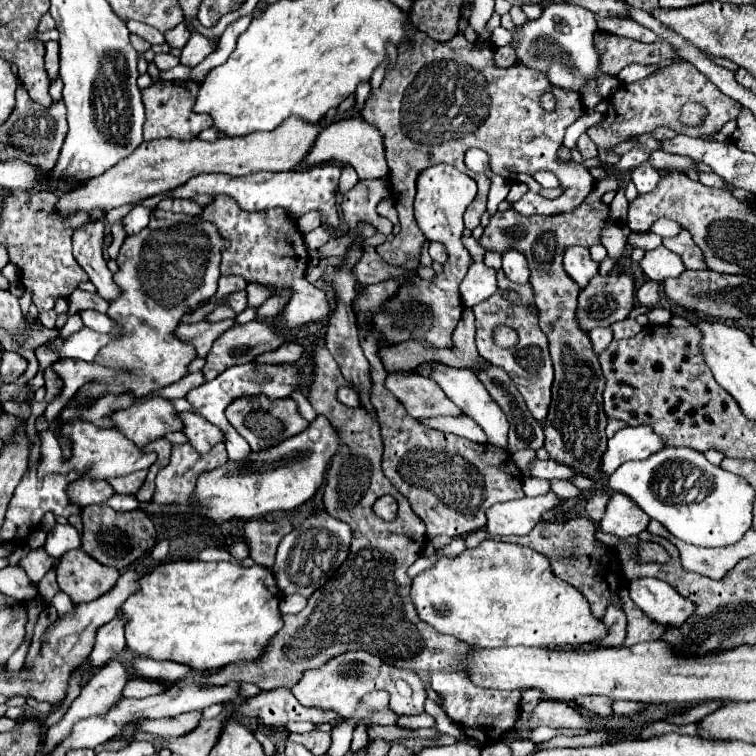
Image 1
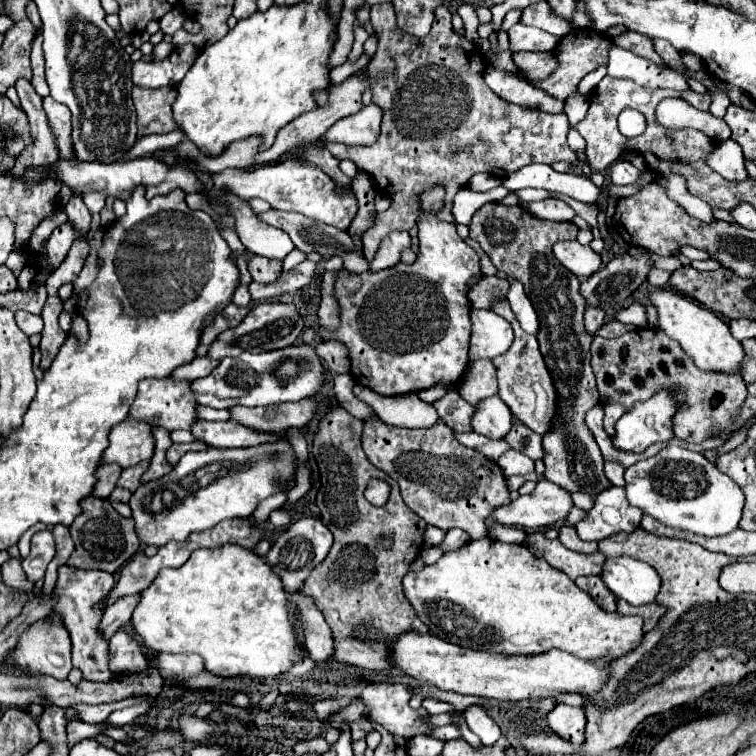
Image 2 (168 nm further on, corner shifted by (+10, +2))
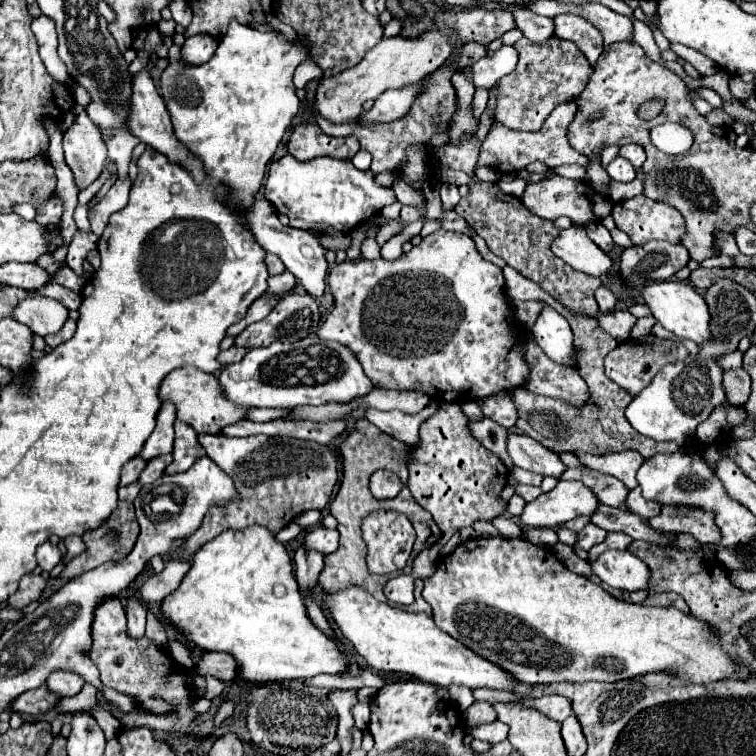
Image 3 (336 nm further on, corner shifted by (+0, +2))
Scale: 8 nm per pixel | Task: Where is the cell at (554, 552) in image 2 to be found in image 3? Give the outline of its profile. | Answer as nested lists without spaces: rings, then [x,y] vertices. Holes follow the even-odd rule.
[[[611,532],[611,534],[607,534],[607,538],[601,542],[601,544],[597,544],[597,546],[593,546],[591,550],[589,550],[589,560],[595,560],[601,552],[605,552],[607,548],[615,548],[615,550],[627,550],[627,546],[633,542],[633,538],[631,536],[627,536],[627,534],[621,534],[621,532]]]

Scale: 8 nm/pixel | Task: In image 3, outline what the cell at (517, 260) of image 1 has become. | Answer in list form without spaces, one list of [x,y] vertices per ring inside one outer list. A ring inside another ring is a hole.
[[[545,306],[541,316],[537,318],[535,326],[531,328],[535,342],[541,350],[561,366],[571,366],[571,352],[573,352],[573,332],[569,322],[559,316],[551,306]]]

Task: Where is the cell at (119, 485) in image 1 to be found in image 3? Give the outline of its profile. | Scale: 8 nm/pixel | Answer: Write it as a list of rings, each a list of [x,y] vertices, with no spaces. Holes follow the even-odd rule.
[[[157,456],[157,458],[151,458],[145,466],[145,470],[141,472],[139,476],[139,482],[141,484],[153,484],[157,478],[163,476],[167,464],[171,462],[171,456]]]

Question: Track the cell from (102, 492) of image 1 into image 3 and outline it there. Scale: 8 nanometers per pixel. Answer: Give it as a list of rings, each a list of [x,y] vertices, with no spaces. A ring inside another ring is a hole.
[[[141,456],[131,458],[131,460],[129,460],[129,462],[123,466],[123,472],[121,472],[121,486],[135,482],[135,480],[139,478],[139,474],[143,472],[145,464],[147,464],[147,462],[145,462]]]

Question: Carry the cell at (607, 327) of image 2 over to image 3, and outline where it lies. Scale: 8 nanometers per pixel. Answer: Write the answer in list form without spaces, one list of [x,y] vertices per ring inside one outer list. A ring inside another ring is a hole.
[[[653,316],[639,318],[639,320],[637,320],[637,324],[633,326],[633,338],[643,338],[643,336],[649,336],[649,334],[651,334],[653,324],[655,324],[655,318],[653,318]]]

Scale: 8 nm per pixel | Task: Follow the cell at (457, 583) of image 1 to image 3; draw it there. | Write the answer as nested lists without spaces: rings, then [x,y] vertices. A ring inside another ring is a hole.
[[[475,538],[469,542],[463,542],[461,546],[457,546],[453,550],[453,554],[445,556],[439,562],[437,572],[425,580],[425,588],[423,588],[423,598],[425,602],[431,606],[433,610],[433,618],[435,624],[447,632],[449,636],[453,636],[455,640],[459,640],[463,646],[467,646],[469,650],[473,650],[475,654],[483,656],[485,660],[499,664],[499,668],[511,672],[519,682],[527,682],[527,684],[551,684],[551,682],[589,682],[589,680],[597,680],[597,682],[619,682],[619,680],[631,680],[635,676],[643,676],[643,674],[651,674],[651,672],[665,672],[671,674],[675,678],[679,678],[683,684],[711,684],[711,682],[719,682],[719,680],[747,680],[751,678],[751,670],[747,666],[743,666],[737,658],[727,656],[727,652],[723,652],[723,646],[719,642],[719,634],[717,630],[707,624],[705,620],[699,620],[691,614],[683,614],[677,608],[649,608],[643,604],[631,604],[631,602],[623,602],[613,598],[609,592],[605,592],[599,584],[593,584],[589,578],[583,578],[575,572],[571,572],[569,568],[565,568],[553,550],[543,546],[535,546],[527,540],[515,538],[515,540],[505,540],[505,538]]]

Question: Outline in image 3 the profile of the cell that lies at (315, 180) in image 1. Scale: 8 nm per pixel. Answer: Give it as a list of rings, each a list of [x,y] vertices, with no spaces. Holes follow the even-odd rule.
[[[287,154],[271,164],[269,178],[265,182],[265,198],[279,214],[285,214],[295,228],[311,230],[319,228],[319,224],[327,224],[327,228],[351,232],[355,226],[377,216],[385,206],[393,204],[395,192],[393,188],[377,184],[371,170],[361,172],[349,160],[313,158],[301,162]]]

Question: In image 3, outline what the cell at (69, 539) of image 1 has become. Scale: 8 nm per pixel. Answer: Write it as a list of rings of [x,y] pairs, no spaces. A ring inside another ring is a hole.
[[[43,542],[39,548],[37,548],[37,560],[39,560],[39,566],[43,570],[53,570],[59,562],[61,562],[61,550],[57,546],[53,546],[51,542]]]

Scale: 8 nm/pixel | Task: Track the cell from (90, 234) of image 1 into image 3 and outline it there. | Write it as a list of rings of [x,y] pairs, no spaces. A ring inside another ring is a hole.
[[[79,104],[75,106],[73,126],[63,134],[63,148],[77,188],[83,190],[95,182],[95,178],[101,174],[103,162],[107,160],[107,146],[101,138],[99,128],[91,122]]]

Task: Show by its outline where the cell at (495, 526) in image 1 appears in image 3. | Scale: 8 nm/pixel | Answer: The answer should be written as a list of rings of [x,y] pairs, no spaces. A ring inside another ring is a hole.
[[[559,480],[551,492],[525,506],[521,522],[533,528],[557,528],[577,516],[593,516],[595,508],[599,508],[599,500],[591,488],[575,480]]]

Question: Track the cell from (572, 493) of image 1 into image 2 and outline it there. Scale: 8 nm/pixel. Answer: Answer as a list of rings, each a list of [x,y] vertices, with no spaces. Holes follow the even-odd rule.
[[[573,492],[571,498],[573,498],[573,504],[575,504],[577,508],[591,510],[591,506],[593,506],[593,498],[591,498],[589,494],[585,494],[585,492]]]

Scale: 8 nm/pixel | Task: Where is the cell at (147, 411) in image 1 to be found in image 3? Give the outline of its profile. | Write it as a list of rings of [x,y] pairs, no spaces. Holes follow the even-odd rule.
[[[183,366],[173,370],[161,384],[161,400],[171,400],[177,406],[177,418],[193,426],[199,434],[219,434],[225,426],[231,426],[247,416],[247,406],[231,404],[219,388],[219,378],[207,374],[195,366]]]

